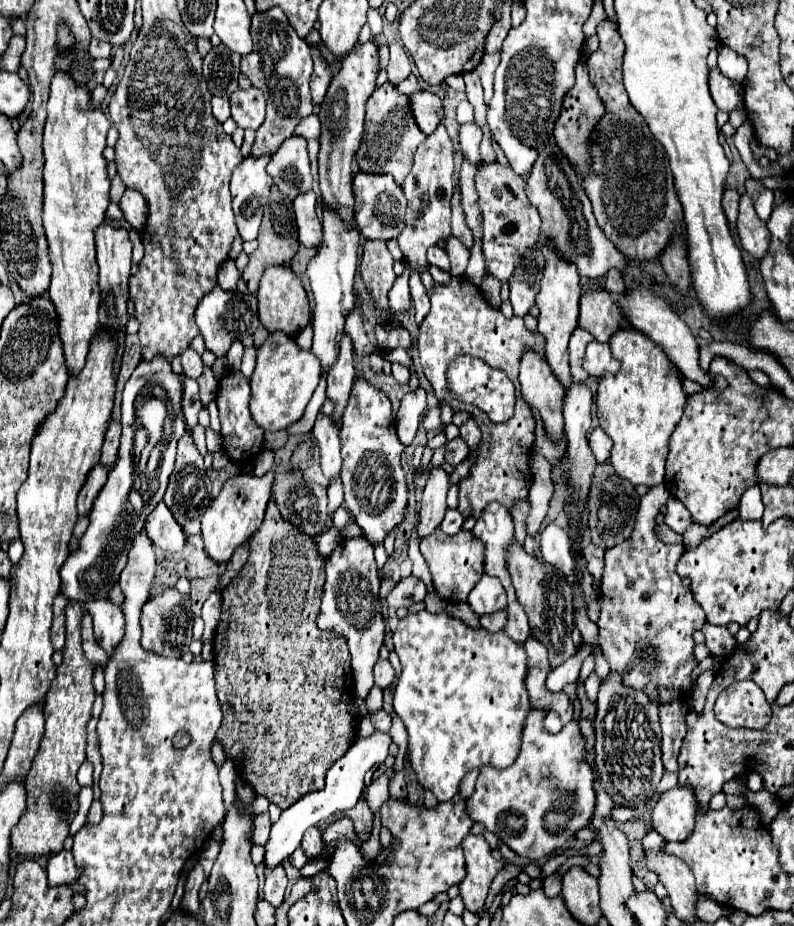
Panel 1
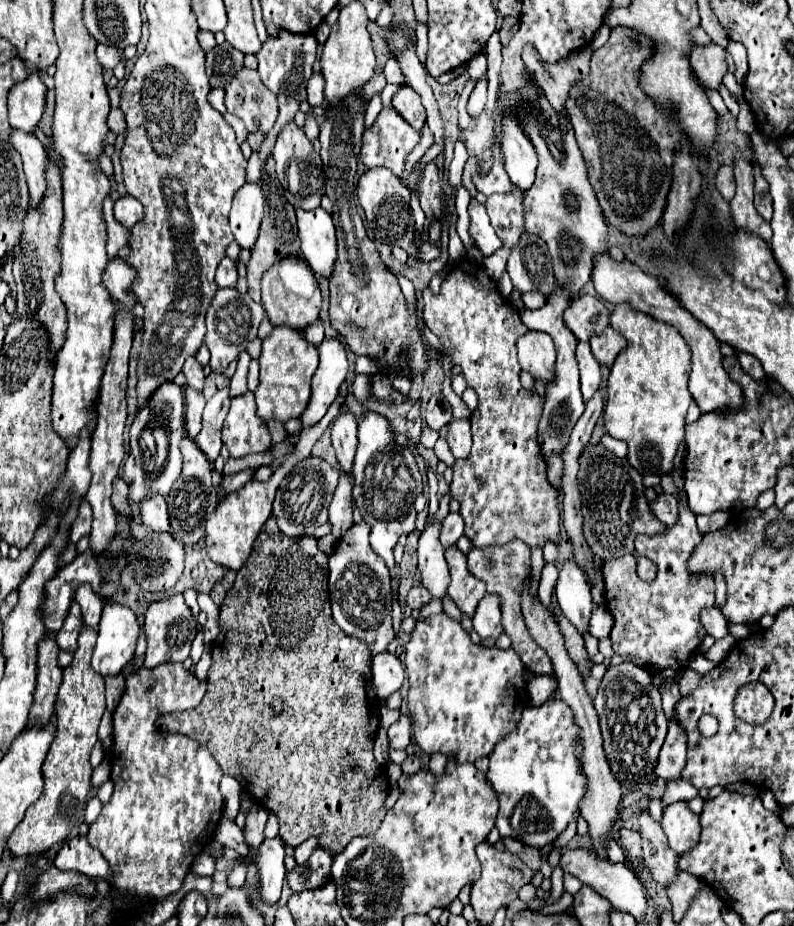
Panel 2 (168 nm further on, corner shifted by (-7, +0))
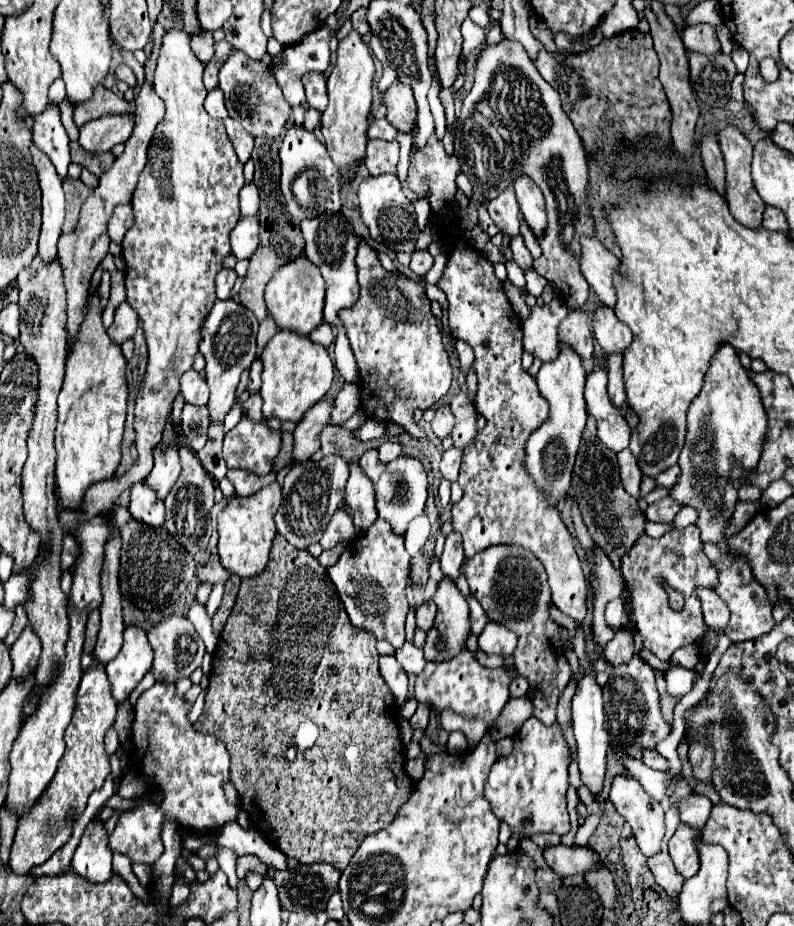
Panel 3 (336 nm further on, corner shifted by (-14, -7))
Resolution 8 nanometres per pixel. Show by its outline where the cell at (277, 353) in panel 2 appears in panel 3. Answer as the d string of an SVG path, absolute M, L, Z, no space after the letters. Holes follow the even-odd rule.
M280 330L262 352L262 414L264 418L278 418L300 422L304 414L326 396L334 378L334 364L324 346L314 344L308 336L292 330Z

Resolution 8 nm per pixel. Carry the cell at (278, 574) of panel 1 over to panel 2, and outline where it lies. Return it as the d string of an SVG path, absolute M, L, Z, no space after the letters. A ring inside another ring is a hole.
M271 515L253 545L249 559L237 571L237 579L235 579L233 587L227 591L225 601L221 603L219 635L211 647L213 665L207 673L209 689L207 689L201 705L197 705L193 711L181 711L181 713L175 711L171 715L165 715L165 725L173 733L195 739L201 747L205 747L215 757L215 761L219 763L223 773L235 777L241 783L245 793L253 795L259 801L259 805L263 805L267 811L277 813L279 815L279 835L283 837L283 841L287 845L297 847L305 839L315 835L315 837L319 837L321 847L325 847L329 853L339 853L351 839L373 835L379 829L379 825L385 817L383 803L387 797L387 769L379 767L373 759L373 739L375 739L375 733L379 727L379 699L371 687L369 649L365 649L365 645L361 645L355 637L341 633L341 629L337 629L337 625L333 625L333 619L329 613L327 577L329 577L327 555L317 549L317 539L315 537L285 537L277 527L277 517ZM277 697L283 699L281 713L275 713L271 709L271 701ZM349 761L357 761L357 773L349 773Z

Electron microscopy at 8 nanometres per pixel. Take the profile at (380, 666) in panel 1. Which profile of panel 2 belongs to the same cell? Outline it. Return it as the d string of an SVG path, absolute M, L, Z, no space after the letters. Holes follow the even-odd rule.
M381 653L371 661L371 685L379 699L389 697L403 685L405 669L395 653Z

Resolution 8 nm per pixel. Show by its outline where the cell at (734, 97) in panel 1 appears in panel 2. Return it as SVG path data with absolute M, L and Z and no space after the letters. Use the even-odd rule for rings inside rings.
M719 45L693 49L691 65L699 81L713 91L719 91L719 87L723 85L723 77L729 73L729 67L725 61L725 49Z

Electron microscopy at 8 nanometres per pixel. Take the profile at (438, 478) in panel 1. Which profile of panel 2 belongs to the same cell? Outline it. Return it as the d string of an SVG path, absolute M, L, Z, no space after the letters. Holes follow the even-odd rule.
M433 517L427 521L423 533L419 535L419 569L421 569L421 583L429 589L433 597L443 597L449 585L449 567L443 557L443 545L439 541L441 523Z

